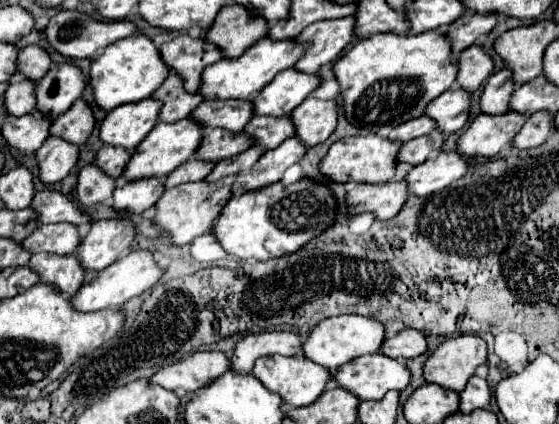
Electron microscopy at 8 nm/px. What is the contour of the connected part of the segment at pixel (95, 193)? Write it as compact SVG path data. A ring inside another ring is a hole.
M88 164L78 174L78 186L76 186L76 198L84 206L94 206L98 202L106 202L112 198L114 192L114 180L110 176L102 176L94 164Z

